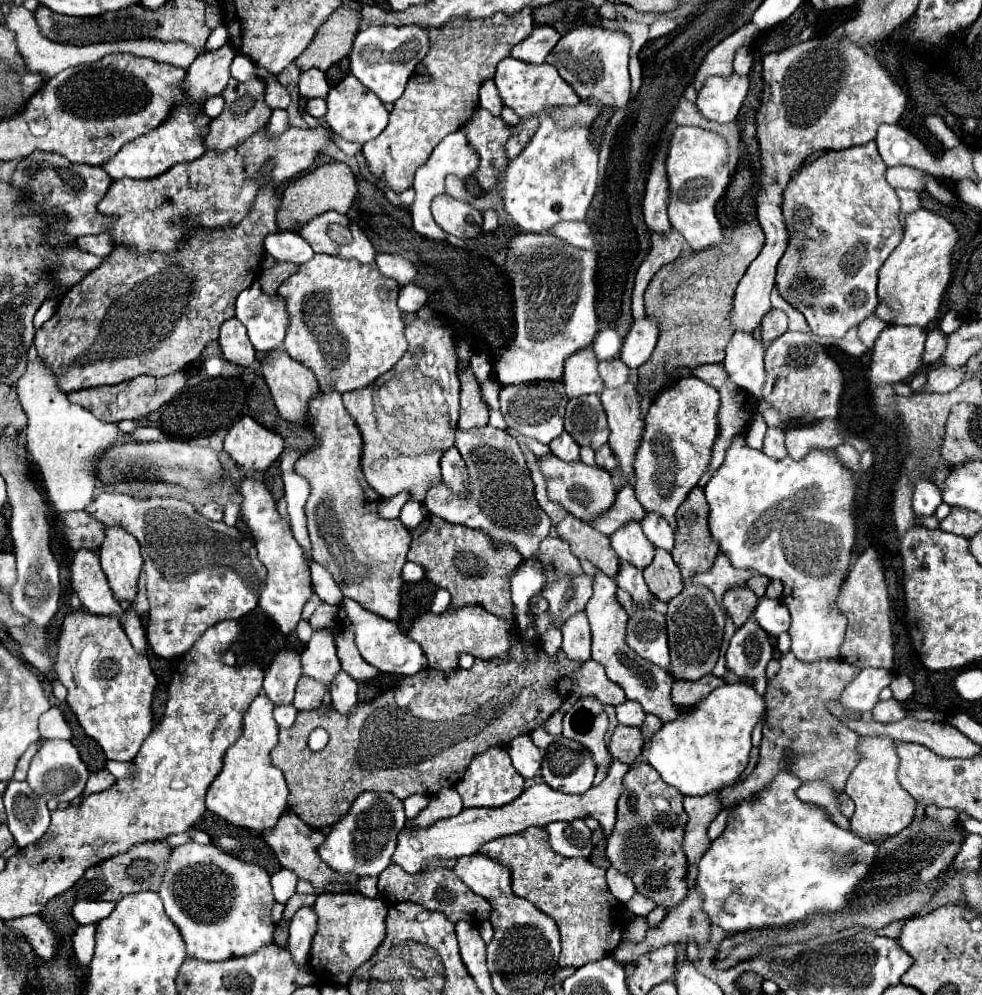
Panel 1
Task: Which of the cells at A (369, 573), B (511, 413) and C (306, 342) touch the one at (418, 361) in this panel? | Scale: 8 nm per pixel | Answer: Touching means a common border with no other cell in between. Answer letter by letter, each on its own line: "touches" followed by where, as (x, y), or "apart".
A: touches (363, 448)
B: apart
C: touches (388, 370)

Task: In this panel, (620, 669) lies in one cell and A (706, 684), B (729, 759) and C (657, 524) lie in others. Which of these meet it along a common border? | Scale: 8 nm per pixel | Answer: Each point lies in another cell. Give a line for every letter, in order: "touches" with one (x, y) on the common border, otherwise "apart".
A: touches (670, 696)
B: touches (674, 718)
C: apart

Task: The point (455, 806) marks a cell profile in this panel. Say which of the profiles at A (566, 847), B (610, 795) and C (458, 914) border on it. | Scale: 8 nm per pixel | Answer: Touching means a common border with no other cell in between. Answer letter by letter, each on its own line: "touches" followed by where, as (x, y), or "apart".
A: apart
B: touches (434, 823)
C: apart

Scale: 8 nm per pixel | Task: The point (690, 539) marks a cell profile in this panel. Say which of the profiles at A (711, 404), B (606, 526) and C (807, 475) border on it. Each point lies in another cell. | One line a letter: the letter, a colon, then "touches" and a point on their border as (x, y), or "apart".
A: touches (680, 505)
B: apart
C: touches (707, 520)

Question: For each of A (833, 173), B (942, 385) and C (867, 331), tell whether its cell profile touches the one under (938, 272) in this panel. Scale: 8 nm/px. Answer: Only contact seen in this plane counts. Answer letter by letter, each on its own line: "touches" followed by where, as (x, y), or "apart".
A: touches (879, 269)
B: apart
C: touches (880, 318)

